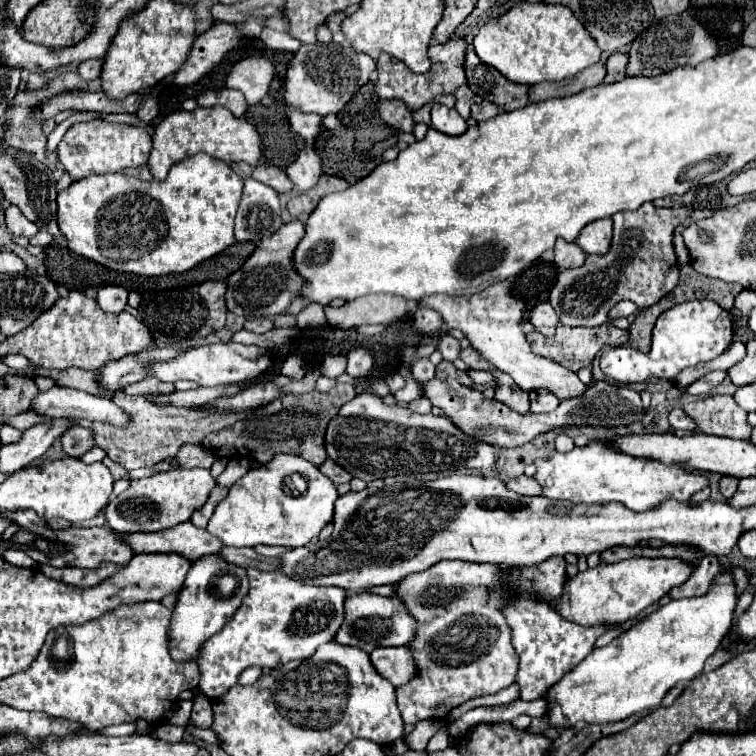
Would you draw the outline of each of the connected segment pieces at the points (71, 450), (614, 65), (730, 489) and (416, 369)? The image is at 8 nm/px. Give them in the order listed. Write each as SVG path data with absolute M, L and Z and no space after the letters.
M74 424L66 434L62 434L62 446L68 452L68 456L80 458L84 452L88 452L90 448L96 446L92 426Z
M610 54L606 58L606 78L602 84L612 84L612 82L620 82L622 78L626 78L626 54Z
M724 476L720 482L720 494L724 498L730 498L736 492L736 486L738 486L738 480L734 480L732 476Z
M418 360L414 366L412 366L412 376L416 380L430 380L434 378L434 364L430 360Z

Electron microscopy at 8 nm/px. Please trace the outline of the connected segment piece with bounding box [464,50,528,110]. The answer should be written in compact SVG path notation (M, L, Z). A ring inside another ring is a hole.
M474 50L466 52L464 70L468 86L484 100L494 102L500 110L518 110L528 104L526 96L528 88L524 84L514 84L506 80L502 74L494 72L494 68L482 64L482 60L478 60Z

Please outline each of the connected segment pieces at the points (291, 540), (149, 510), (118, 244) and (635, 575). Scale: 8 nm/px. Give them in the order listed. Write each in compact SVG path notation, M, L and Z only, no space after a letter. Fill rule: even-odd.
M278 454L268 464L252 468L244 478L230 486L228 496L216 506L206 530L222 538L226 546L290 546L308 544L332 520L336 486L308 460L292 454ZM292 474L302 476L302 492L290 480Z
M174 468L168 472L154 474L150 478L132 480L130 488L120 496L114 496L106 506L104 514L110 528L118 532L158 532L172 528L176 524L188 522L190 516L204 506L216 480L206 468Z
M196 154L190 156L178 164L172 166L170 174L166 180L158 182L158 180L140 180L134 176L124 176L124 174L94 174L94 176L86 176L82 180L72 182L66 190L58 192L58 226L60 232L64 234L68 248L74 250L80 256L86 256L110 270L118 270L118 272L130 272L130 274L140 274L140 276L166 276L166 274L180 274L180 272L188 272L190 268L194 268L196 264L200 264L202 260L208 260L216 254L220 254L222 250L226 250L232 242L234 242L234 212L238 210L238 202L242 196L242 180L236 172L230 170L228 164L208 156L208 154Z
M628 558L616 564L598 564L576 576L568 576L562 596L552 600L552 608L566 620L580 626L622 624L636 618L644 608L656 604L674 586L684 584L692 574L692 566L674 558Z

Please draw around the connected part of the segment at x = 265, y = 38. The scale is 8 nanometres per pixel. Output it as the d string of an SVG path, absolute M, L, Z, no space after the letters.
M264 28L262 34L260 34L260 40L272 48L272 50L284 50L284 52L296 52L302 42L292 38L288 32L278 32L278 30L272 30L272 28Z

